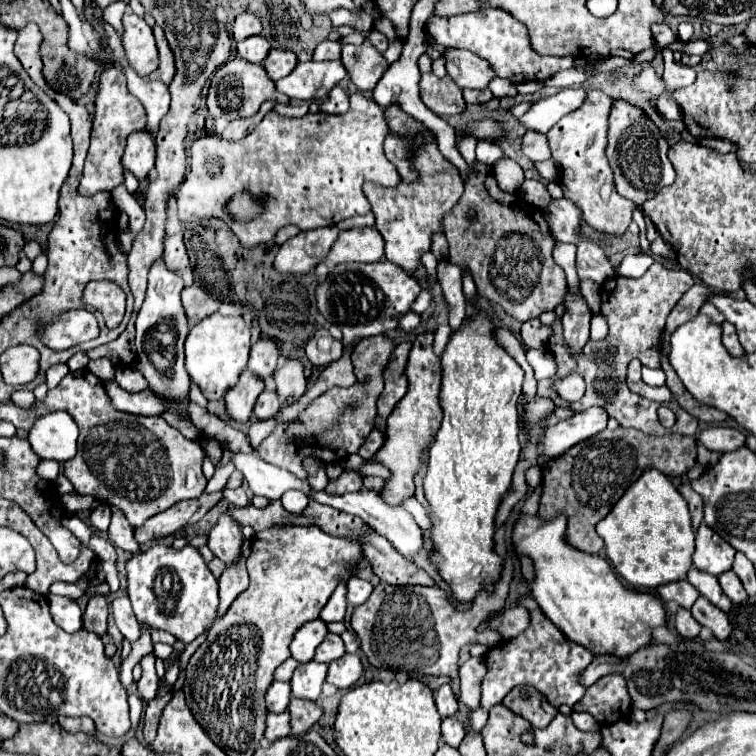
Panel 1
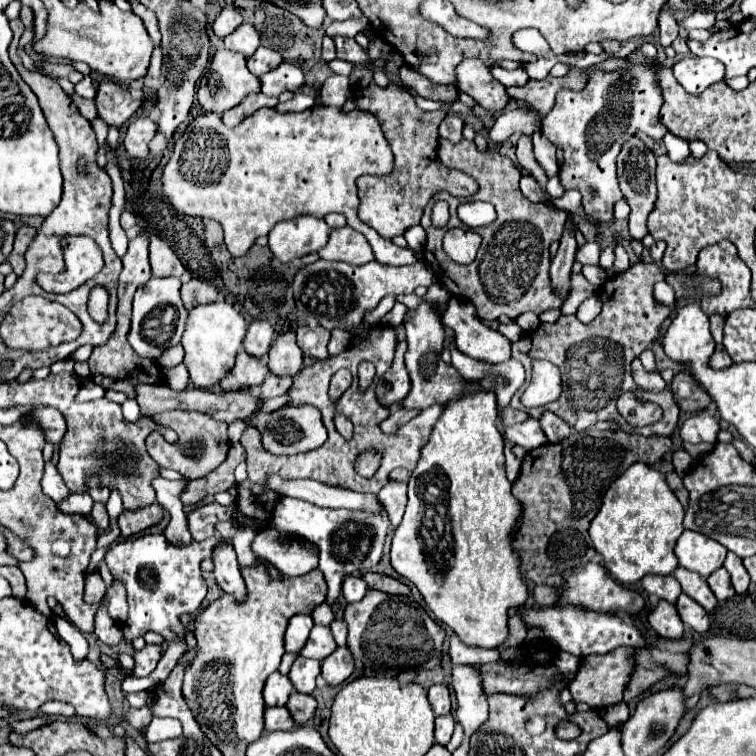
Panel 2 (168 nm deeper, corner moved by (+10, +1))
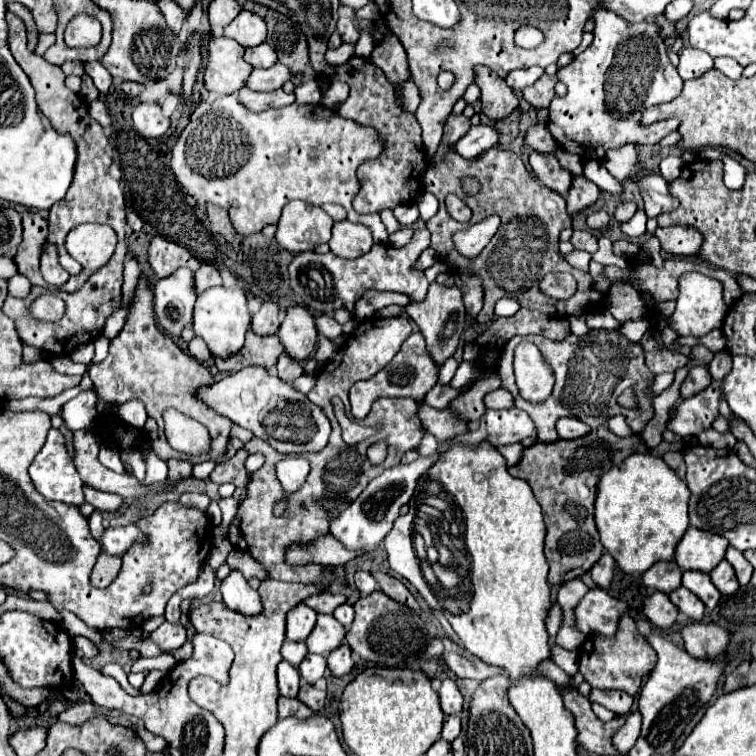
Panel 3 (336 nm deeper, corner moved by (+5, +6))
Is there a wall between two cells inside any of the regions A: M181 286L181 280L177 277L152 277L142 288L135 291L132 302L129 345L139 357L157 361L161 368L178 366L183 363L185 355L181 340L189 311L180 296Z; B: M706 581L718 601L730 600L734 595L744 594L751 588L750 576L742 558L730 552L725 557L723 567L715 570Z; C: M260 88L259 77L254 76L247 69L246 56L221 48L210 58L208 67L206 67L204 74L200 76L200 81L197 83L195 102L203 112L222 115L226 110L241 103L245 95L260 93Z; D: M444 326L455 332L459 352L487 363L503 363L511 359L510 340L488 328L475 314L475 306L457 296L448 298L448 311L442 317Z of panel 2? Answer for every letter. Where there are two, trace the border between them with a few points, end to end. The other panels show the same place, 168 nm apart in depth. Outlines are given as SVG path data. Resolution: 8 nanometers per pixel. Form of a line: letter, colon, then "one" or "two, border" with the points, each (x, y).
A: two, border (180, 343), (167, 347), (159, 356), (158, 361)
B: two, border (724, 566), (730, 580), (736, 594)
C: one
D: one

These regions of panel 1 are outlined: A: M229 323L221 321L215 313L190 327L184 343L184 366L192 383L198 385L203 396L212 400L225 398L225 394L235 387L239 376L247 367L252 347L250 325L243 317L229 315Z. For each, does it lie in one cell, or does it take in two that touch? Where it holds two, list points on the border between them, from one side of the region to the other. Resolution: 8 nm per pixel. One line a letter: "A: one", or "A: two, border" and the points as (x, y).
A: one

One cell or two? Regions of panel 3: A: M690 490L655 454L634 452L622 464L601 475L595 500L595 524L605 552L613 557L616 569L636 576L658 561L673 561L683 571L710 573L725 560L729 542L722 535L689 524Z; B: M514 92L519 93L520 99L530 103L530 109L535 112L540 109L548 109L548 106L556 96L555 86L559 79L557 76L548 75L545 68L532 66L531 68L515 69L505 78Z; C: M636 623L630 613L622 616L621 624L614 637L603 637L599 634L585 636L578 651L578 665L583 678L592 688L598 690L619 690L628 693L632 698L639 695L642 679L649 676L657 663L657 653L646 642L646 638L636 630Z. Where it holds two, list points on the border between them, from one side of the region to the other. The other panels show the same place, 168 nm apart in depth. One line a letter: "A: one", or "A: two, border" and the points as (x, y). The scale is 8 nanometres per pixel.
A: two, border (689, 525), (675, 546), (675, 559)
B: two, border (544, 71), (531, 84), (519, 94)
C: one

